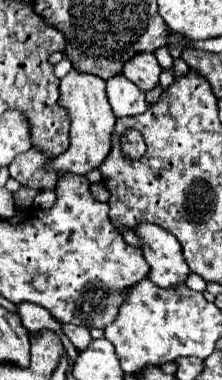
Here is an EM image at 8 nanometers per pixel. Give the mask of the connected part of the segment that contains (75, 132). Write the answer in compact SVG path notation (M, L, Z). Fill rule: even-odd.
M74 69L60 81L60 105L68 109L70 115L70 147L56 157L50 167L58 171L68 171L74 175L84 175L92 169L98 169L110 153L110 139L116 125L116 115L112 113L106 97L106 83L100 77L82 75Z

